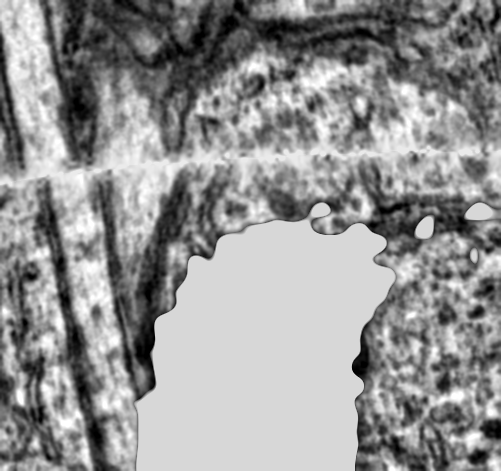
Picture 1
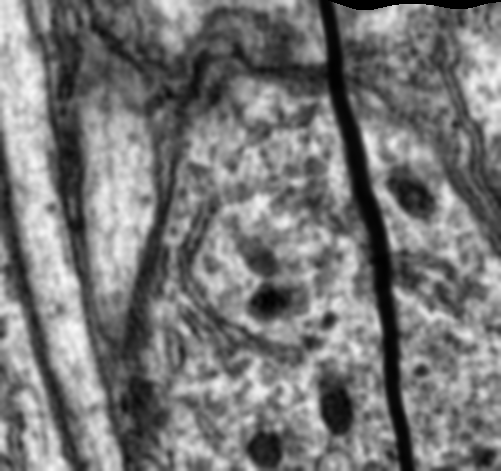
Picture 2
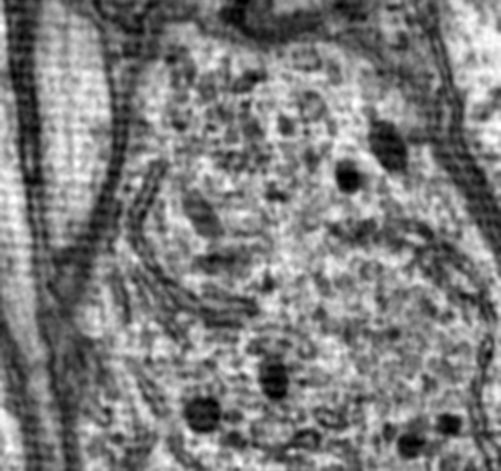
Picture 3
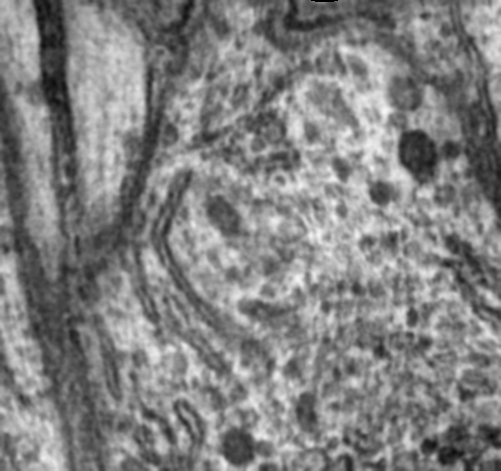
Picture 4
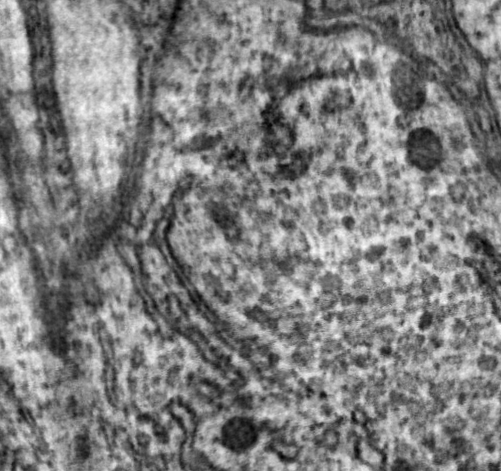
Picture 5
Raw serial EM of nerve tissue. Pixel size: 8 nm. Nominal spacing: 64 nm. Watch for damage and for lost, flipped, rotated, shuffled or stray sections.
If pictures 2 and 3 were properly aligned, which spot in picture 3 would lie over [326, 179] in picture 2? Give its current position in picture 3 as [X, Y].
[263, 146]

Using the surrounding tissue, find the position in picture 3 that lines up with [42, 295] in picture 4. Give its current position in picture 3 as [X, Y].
[10, 292]

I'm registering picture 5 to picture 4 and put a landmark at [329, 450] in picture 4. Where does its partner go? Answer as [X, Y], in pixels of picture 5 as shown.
[339, 426]

